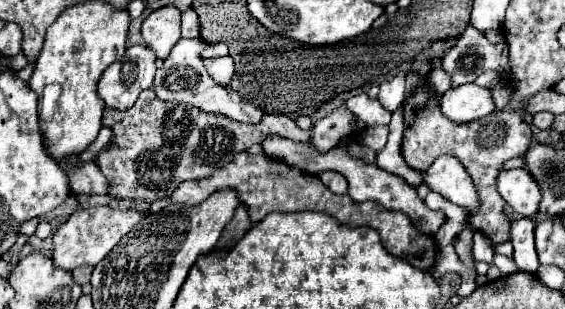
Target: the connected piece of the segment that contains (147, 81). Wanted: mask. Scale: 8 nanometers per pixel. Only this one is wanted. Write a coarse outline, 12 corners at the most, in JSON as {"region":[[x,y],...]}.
{"region":[[130,46],[98,82],[108,108],[128,110],[152,86],[156,56]]}

